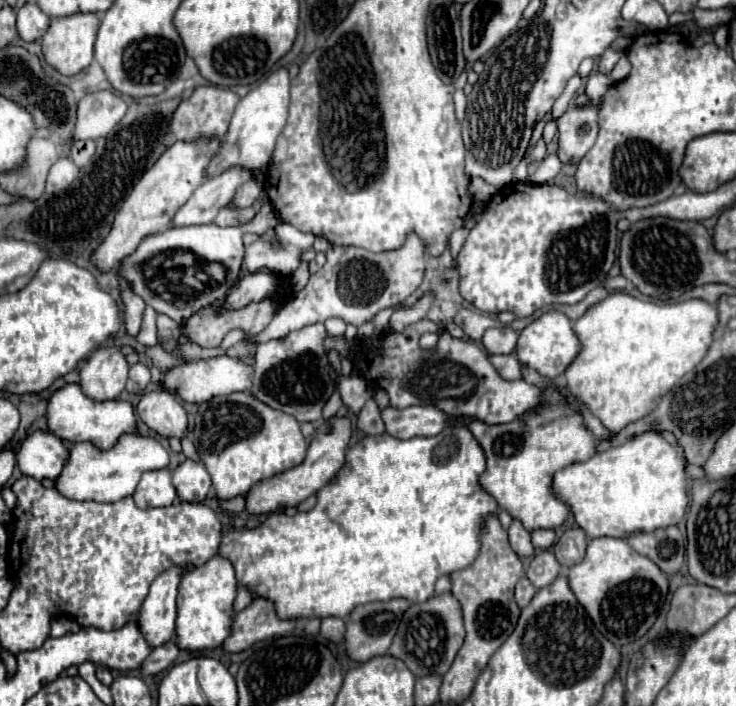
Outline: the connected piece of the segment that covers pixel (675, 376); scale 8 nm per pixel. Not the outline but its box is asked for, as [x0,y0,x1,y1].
[564,293,716,433]

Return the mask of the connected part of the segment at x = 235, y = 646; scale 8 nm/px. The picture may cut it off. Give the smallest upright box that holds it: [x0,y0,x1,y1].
[224,597,300,653]

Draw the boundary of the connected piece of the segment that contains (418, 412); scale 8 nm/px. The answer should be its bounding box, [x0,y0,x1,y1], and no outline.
[382,407,448,439]

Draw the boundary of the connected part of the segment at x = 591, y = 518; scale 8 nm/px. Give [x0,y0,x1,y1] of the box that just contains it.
[552,431,688,539]

